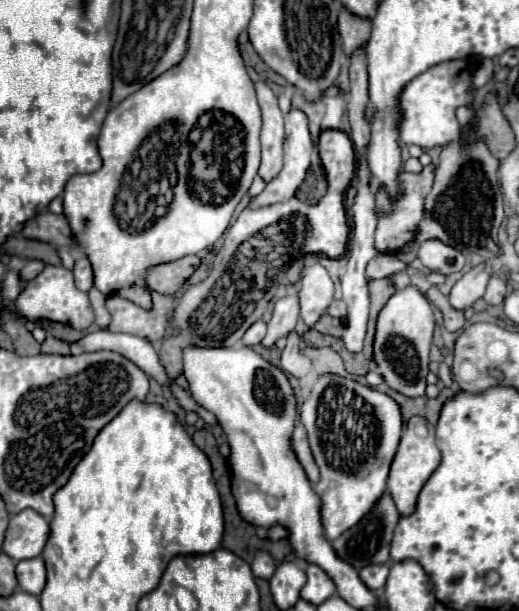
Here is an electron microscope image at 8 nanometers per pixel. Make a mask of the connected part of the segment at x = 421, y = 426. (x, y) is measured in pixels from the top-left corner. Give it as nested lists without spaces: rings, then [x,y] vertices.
[[[412,417],[412,419],[408,419],[406,429],[402,433],[398,451],[396,451],[392,467],[390,467],[388,485],[386,485],[386,489],[390,491],[400,515],[410,515],[410,511],[414,511],[420,489],[430,479],[430,475],[436,471],[436,467],[440,465],[440,451],[436,447],[436,439],[434,439],[432,429],[434,427],[430,427],[426,417]]]

